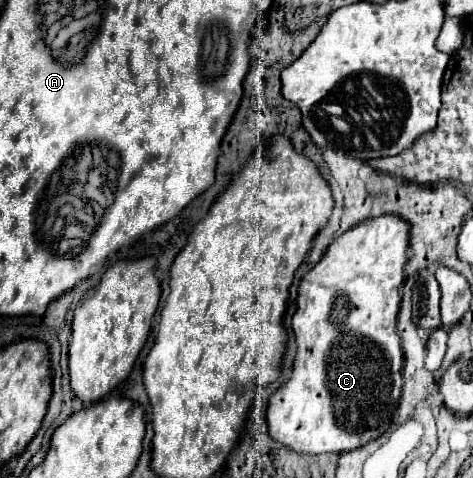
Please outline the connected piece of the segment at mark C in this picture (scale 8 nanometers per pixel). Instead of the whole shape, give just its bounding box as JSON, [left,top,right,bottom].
[268,216,410,454]

